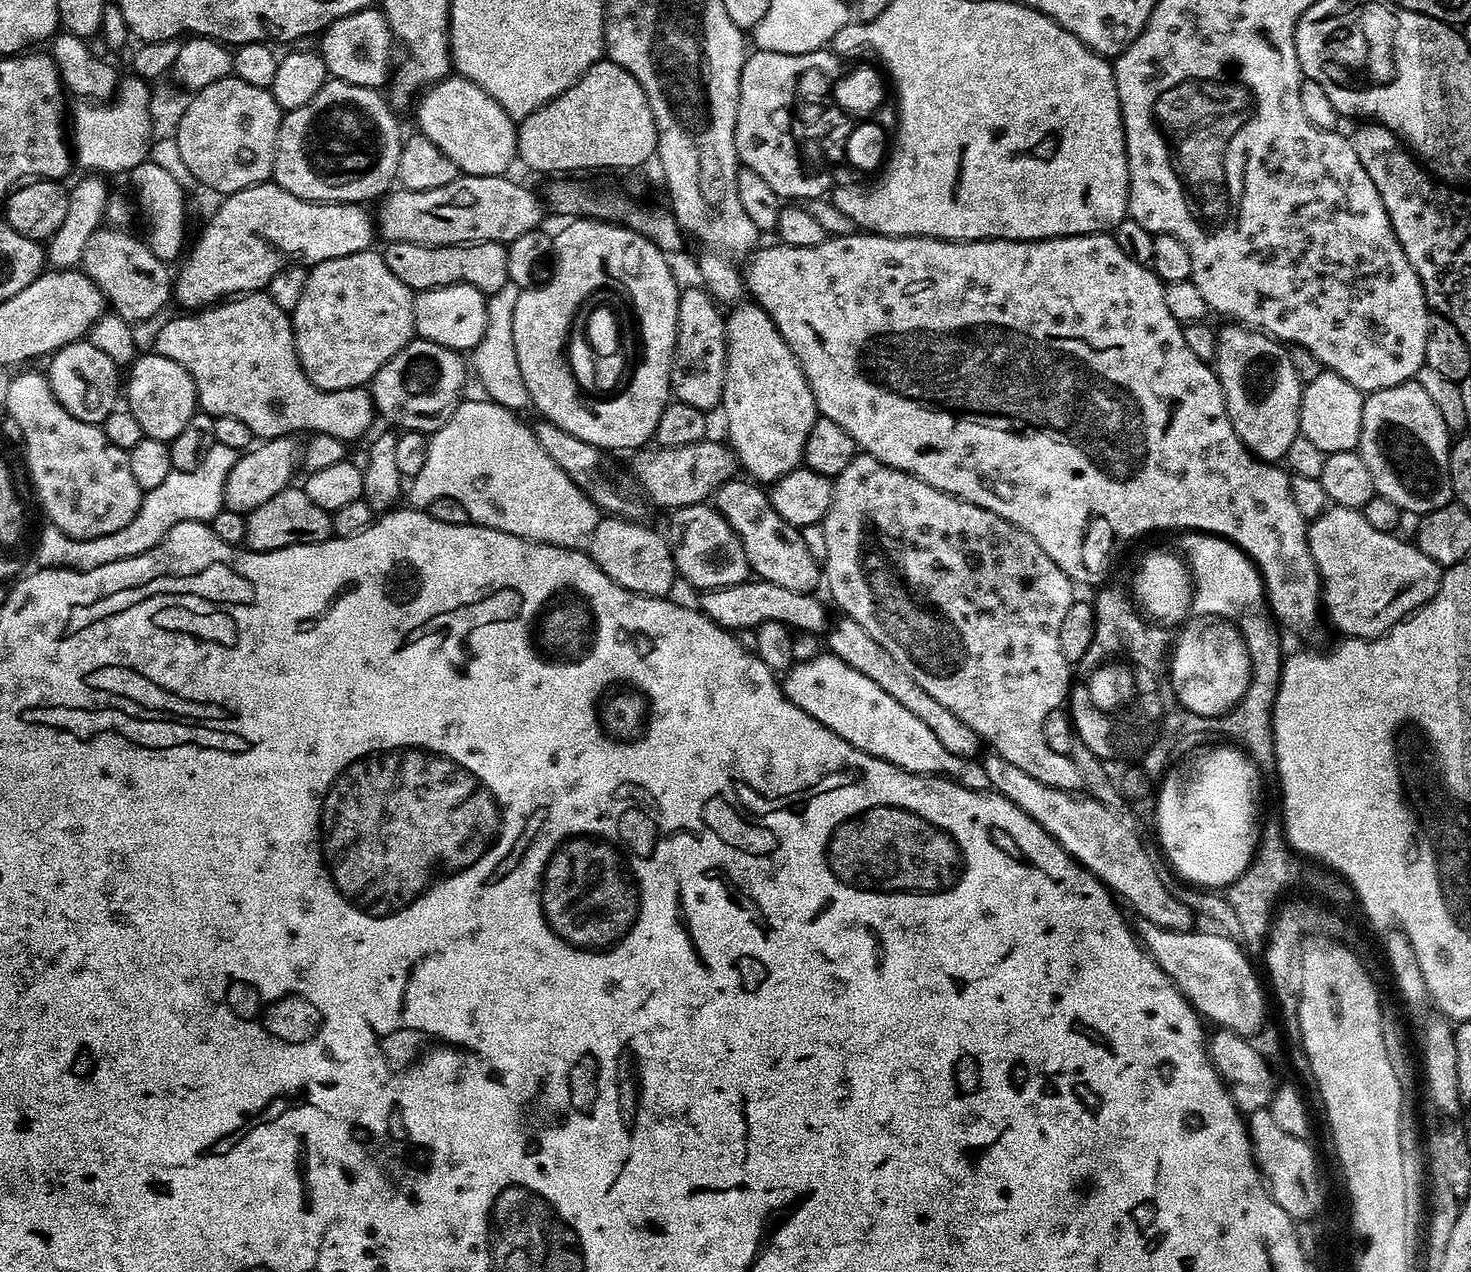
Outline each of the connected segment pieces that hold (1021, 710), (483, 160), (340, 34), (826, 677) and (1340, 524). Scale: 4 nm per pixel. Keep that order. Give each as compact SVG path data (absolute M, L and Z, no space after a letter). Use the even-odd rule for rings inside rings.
M857 454L850 466L846 466L846 470L842 470L842 474L835 477L832 501L822 521L823 528L825 557L823 556L822 560L822 576L826 581L826 588L828 584L828 592L832 595L833 602L844 611L841 613L847 619L858 622L858 626L862 626L862 630L866 630L866 634L870 634L870 638L874 638L874 642L878 642L878 646L886 650L886 654L891 654L894 662L899 662L902 670L906 670L906 674L910 674L910 678L914 678L914 682L918 682L918 686L922 686L922 690L926 690L930 698L942 702L946 710L962 718L962 722L966 722L970 730L978 733L987 747L989 744L988 748L993 753L1006 758L1008 762L1046 786L1054 786L1063 792L1076 792L1082 783L1075 762L1070 756L1050 750L1050 746L1046 746L1046 734L1042 730L1046 714L1061 707L1069 699L1070 691L1070 665L1066 658L1062 658L1062 650L1058 647L1058 633L1062 617L1066 610L1070 610L1074 599L1074 582L1061 568L1054 566L1054 562L1050 562L1050 554L1046 554L1042 546L1038 546L1038 542L1030 538L1030 534L1006 522L998 514L946 494L922 482L917 476L886 466L867 454Z
M452 74L436 81L419 97L415 108L419 135L430 138L463 175L503 176L512 160L514 164L517 159L517 121L512 120L486 90L463 76Z
M379 7L363 8L361 12L338 18L329 28L324 29L319 40L318 51L326 62L329 77L377 90L383 89L383 84L385 87L389 83L394 72L394 37L388 19Z
M819 654L809 660L793 663L783 677L782 687L785 696L790 702L794 702L794 706L798 706L806 714L822 722L822 726L826 726L834 734L838 734L854 748L866 754L882 758L894 766L905 768L906 771L919 776L946 776L956 784L966 786L972 792L983 792L989 787L986 770L979 759L950 754L942 746L942 742L938 742L937 736L920 719L914 718L914 714L910 714L910 710L903 708L899 702L894 702L894 698L890 698L890 694L886 694L886 690L881 690L875 682L870 682L866 674L858 674L858 670L846 666L842 658L831 654Z
M1329 507L1328 511L1317 520L1308 524L1308 545L1310 554L1320 571L1322 585L1322 604L1326 609L1326 616L1336 623L1340 632L1347 633L1352 638L1371 638L1384 635L1384 624L1376 624L1376 620L1384 620L1384 616L1398 616L1401 620L1405 616L1422 608L1428 601L1428 592L1436 592L1439 584L1436 583L1436 569L1440 565L1434 563L1426 554L1417 550L1415 543L1399 540L1399 535L1390 532L1379 532L1364 517L1363 511L1354 508ZM1400 580L1416 580L1412 584L1412 592L1416 596L1404 596L1404 604L1400 604L1400 596L1392 592L1392 588L1400 588ZM1360 620L1368 620L1364 628L1356 628Z

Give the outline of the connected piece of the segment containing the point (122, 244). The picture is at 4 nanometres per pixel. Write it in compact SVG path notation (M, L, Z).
M101 226L92 233L86 244L82 270L100 287L105 301L115 315L121 316L123 320L129 322L152 320L167 306L168 300L170 304L173 299L174 276L171 271L168 273L169 265L165 261L159 260L141 237L139 240L138 237L131 236L130 233L124 231L128 230L120 226Z

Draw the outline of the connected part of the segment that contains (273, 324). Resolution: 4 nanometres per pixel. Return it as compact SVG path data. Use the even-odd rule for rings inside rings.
M263 291L241 294L213 304L211 308L180 315L184 316L176 316L161 326L160 341L154 352L157 356L178 362L192 375L199 407L211 416L238 418L238 422L246 422L246 426L250 426L252 435L256 438L292 436L296 432L325 432L345 442L366 435L372 419L377 419L372 393L367 387L324 392L314 386L314 382L310 382L296 353L291 315L274 306L272 299Z

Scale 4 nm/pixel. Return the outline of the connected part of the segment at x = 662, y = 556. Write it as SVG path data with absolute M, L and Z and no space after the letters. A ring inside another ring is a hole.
M605 515L598 522L594 534L586 545L587 555L618 586L641 596L667 597L672 583L677 583L676 564L672 560L672 549L665 537L660 536L644 522Z

